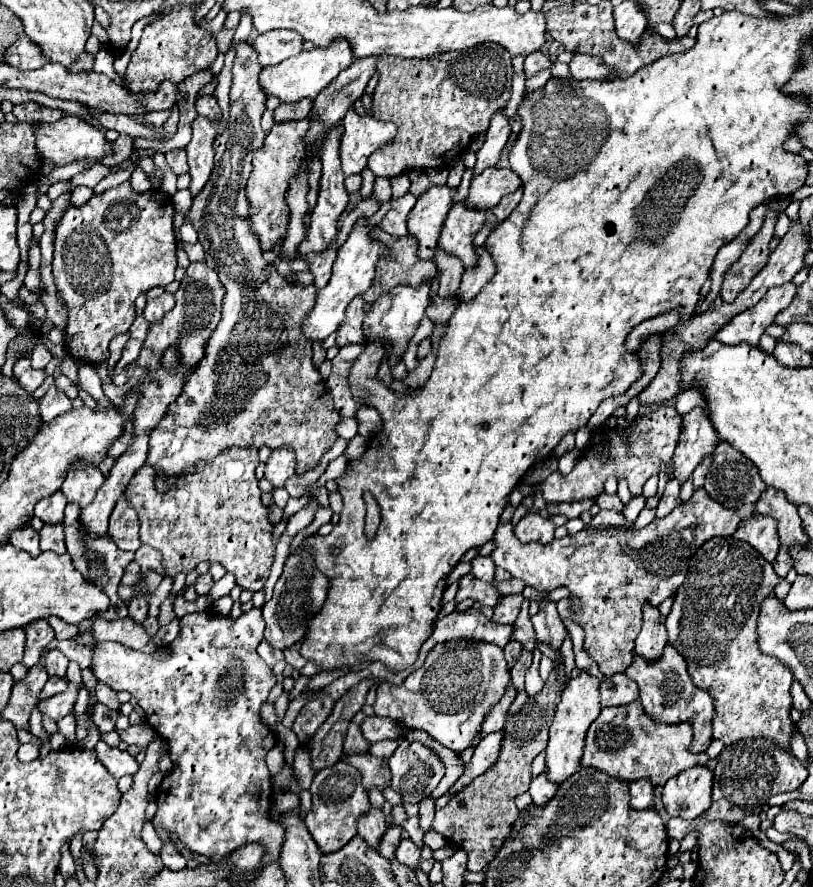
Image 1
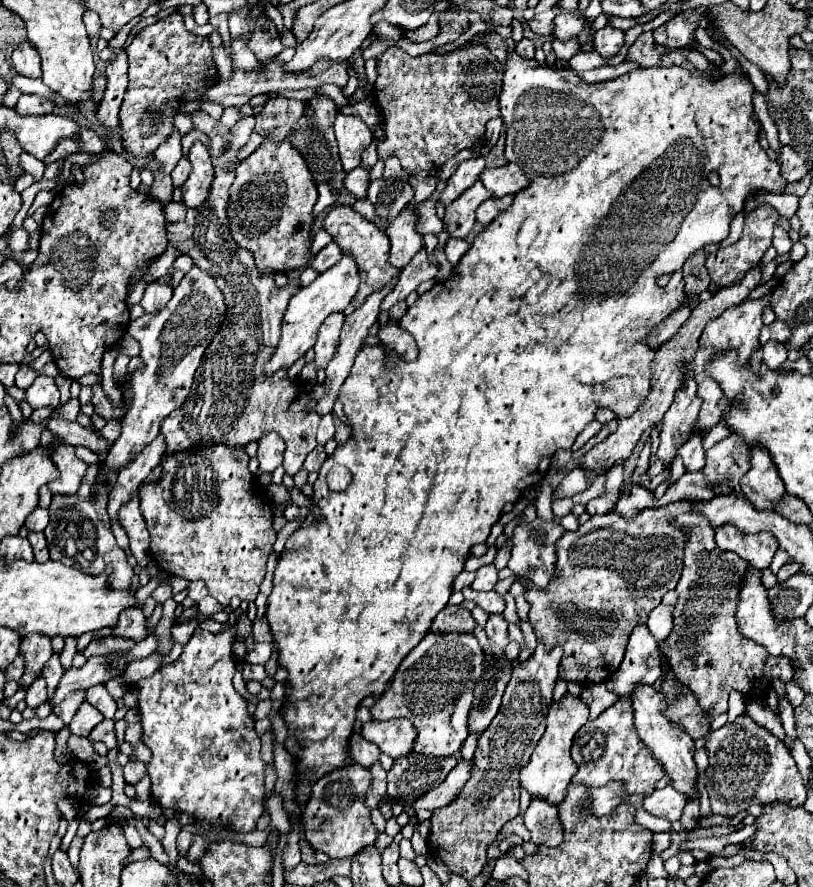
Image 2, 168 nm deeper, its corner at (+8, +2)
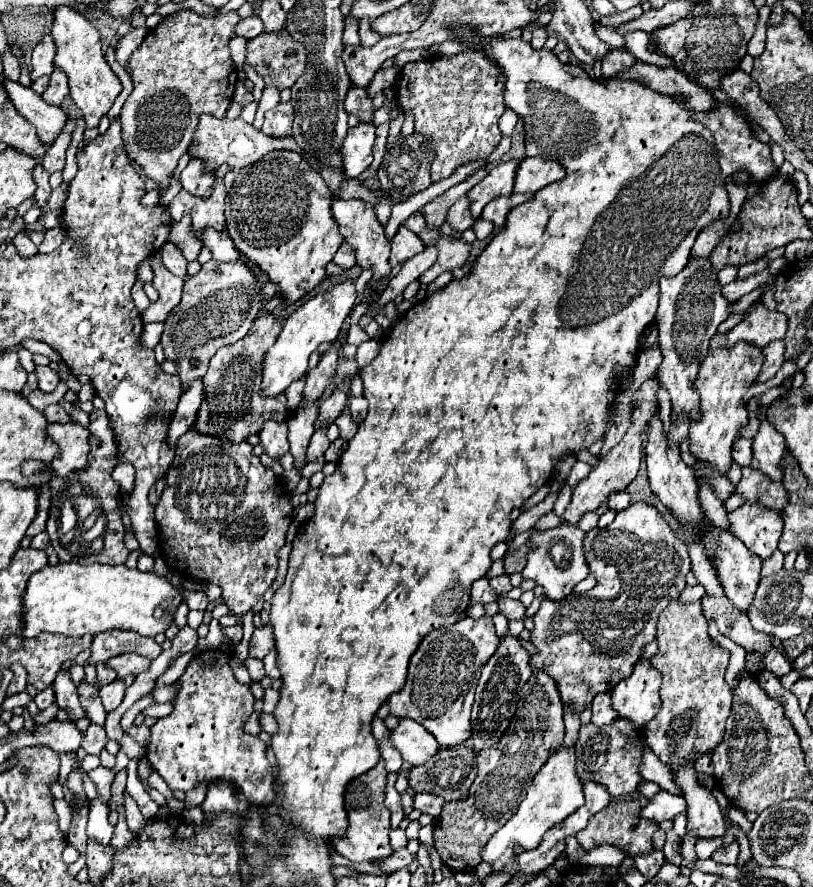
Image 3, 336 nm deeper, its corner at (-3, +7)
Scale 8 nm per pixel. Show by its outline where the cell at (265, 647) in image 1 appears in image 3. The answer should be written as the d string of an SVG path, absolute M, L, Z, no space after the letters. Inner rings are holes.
M264 626L264 628L256 628L252 638L250 638L250 656L252 658L264 658L270 650L274 648L274 636L272 636L272 628Z

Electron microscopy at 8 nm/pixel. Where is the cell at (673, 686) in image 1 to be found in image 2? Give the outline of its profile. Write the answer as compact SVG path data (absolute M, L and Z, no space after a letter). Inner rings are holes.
M669 669L665 671L665 679L659 689L655 689L653 685L641 685L641 689L633 693L633 711L635 711L635 729L641 741L645 741L645 745L653 751L653 755L663 763L665 773L671 777L671 785L691 799L693 781L695 781L695 761L693 761L695 745L693 745L693 739L685 733L685 729L681 729L681 725L677 725L675 721L669 721L663 715L667 705L673 701L679 701L681 697L683 697L681 683L677 681L675 673Z

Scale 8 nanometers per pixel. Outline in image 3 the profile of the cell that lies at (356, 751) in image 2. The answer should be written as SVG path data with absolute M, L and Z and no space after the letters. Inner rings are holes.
M380 740L380 750L382 750L382 760L386 762L388 772L400 772L402 768L402 756L396 752L390 740Z

